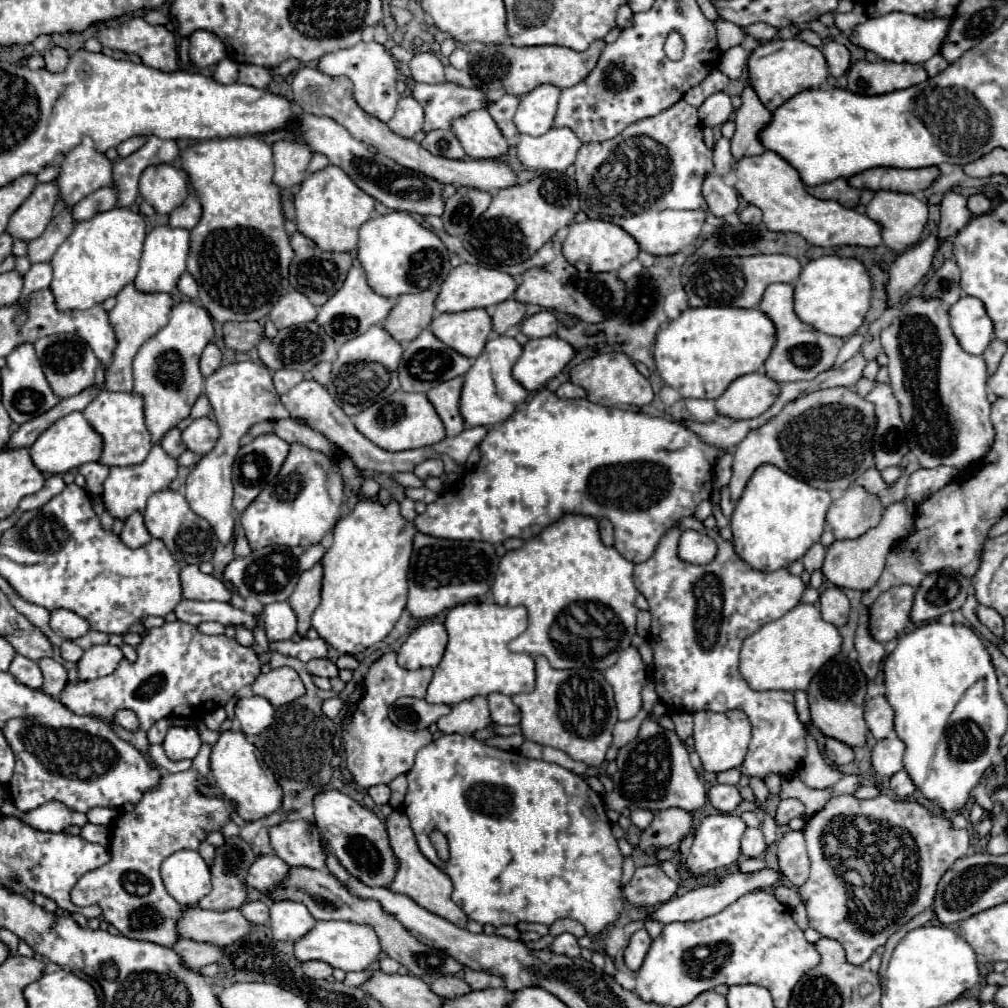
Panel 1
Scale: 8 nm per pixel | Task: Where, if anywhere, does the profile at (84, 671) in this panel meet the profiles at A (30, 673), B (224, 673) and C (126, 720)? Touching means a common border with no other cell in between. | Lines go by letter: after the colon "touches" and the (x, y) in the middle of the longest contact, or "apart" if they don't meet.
A: apart
B: touches (103, 676)
C: apart

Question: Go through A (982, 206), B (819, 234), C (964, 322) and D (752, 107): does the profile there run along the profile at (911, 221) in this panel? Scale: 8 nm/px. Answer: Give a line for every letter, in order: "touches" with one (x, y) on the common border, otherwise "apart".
A: apart
B: touches (876, 224)
C: apart
D: apart

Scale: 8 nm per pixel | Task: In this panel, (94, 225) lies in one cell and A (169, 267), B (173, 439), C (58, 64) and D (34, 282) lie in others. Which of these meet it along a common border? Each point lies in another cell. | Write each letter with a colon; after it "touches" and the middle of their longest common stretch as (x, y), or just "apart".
A: touches (140, 257)
B: apart
C: apart
D: touches (52, 274)

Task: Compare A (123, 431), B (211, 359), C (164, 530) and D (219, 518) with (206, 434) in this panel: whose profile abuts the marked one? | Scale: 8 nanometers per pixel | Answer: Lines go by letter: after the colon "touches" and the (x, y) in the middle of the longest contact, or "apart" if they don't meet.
A: apart
B: apart
C: apart
D: touches (217, 438)

